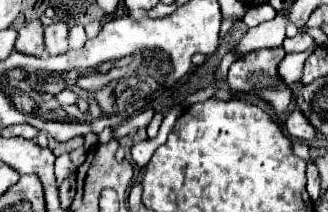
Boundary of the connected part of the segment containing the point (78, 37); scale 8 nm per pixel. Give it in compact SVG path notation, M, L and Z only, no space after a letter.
M72 26L72 28L70 28L68 42L70 42L70 48L72 48L72 50L80 50L80 48L84 48L86 40L88 40L88 36L86 36L86 32L84 32L82 26Z

